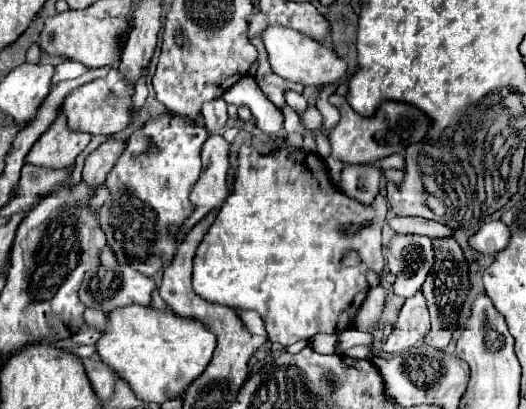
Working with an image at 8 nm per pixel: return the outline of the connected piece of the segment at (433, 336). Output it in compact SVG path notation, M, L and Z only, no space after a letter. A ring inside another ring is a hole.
M453 238L433 240L433 244L435 244L435 266L429 272L429 276L421 288L427 298L427 308L431 314L431 330L425 336L425 344L435 350L445 350L453 338L453 332L459 328L459 314L461 314L463 302L471 290L469 262L463 254L463 248Z

